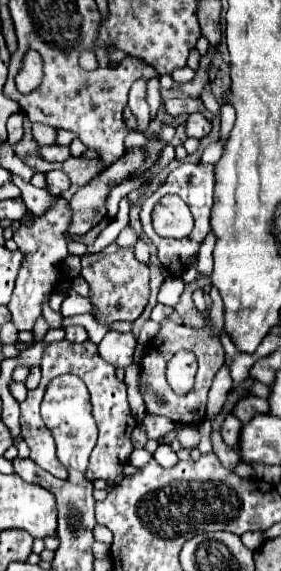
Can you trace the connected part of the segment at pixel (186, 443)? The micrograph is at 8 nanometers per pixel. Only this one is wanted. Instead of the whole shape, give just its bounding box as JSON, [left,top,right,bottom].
[177,426,201,450]

